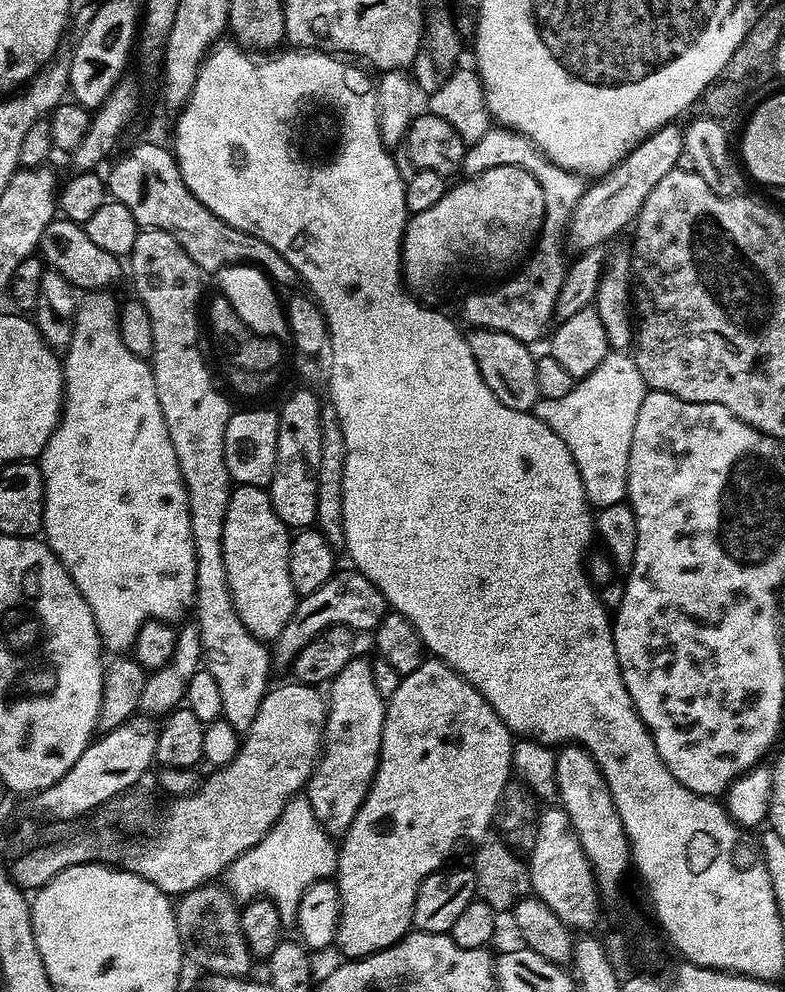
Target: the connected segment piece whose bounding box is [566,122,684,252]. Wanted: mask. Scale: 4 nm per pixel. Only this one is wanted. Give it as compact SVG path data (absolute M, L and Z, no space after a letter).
M673 122L653 132L607 175L585 189L568 224L566 240L572 250L574 248L574 251L581 252L603 247L606 240L635 221L650 191L658 186L670 170L676 168L678 158L684 152L684 131L678 125L679 123Z

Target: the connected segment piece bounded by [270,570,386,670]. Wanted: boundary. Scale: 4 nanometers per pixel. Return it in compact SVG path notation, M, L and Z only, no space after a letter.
M337 570L326 583L318 586L318 590L314 590L314 594L306 594L297 599L296 612L290 618L290 622L286 622L286 630L282 630L282 634L278 634L278 638L271 641L271 667L276 670L277 668L291 669L302 646L310 643L318 633L339 624L352 629L356 634L371 633L382 622L385 611L384 595L374 586L374 582L370 582L361 572L355 570L349 572Z

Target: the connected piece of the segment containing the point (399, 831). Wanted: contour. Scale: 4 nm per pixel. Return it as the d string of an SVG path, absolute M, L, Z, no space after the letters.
M426 658L418 670L401 679L398 690L394 690L392 696L387 697L384 710L384 725L382 726L382 746L376 773L372 779L370 790L358 810L354 814L354 822L346 829L338 844L336 853L336 874L334 883L336 892L340 896L340 925L336 928L335 947L340 947L345 952L345 957L359 958L361 956L372 956L375 952L381 952L383 948L389 948L412 928L412 911L414 910L414 898L420 889L420 883L425 880L431 872L439 872L445 867L444 859L456 848L460 839L479 841L489 835L494 824L496 807L500 801L502 790L510 782L514 769L512 766L512 746L514 743L513 733L502 722L502 718L482 698L482 694L474 685L459 676L451 666L442 660Z

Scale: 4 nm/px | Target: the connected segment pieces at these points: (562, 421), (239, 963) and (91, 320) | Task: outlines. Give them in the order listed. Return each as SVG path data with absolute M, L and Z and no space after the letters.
M609 350L606 358L598 362L595 370L590 370L582 379L575 381L573 389L562 398L543 399L536 403L534 415L570 450L586 490L586 498L593 509L625 503L628 495L628 467L630 466L630 442L634 442L634 422L638 422L638 409L644 401L644 379L638 371L636 357L628 350Z
M209 882L200 888L185 892L175 901L176 925L180 942L189 961L192 960L208 974L248 976L254 957L246 946L240 925L240 908L227 887Z
M97 290L85 295L79 301L74 322L74 338L70 338L68 351L63 353L64 370L64 406L60 414L60 422L54 434L46 442L43 452L38 457L38 467L44 479L44 526L43 539L52 549L62 566L70 574L74 586L78 586L80 596L86 598L90 610L94 614L94 622L98 626L101 645L109 648L109 653L124 654L131 649L136 640L138 630L148 620L183 621L184 615L191 613L196 599L196 583L194 582L194 538L190 534L190 510L188 509L188 491L178 466L178 458L174 454L174 442L170 442L170 434L166 430L166 418L162 414L162 406L158 402L158 390L154 382L151 363L138 354L130 354L126 350L126 342L118 330L118 300L111 296L111 291Z

